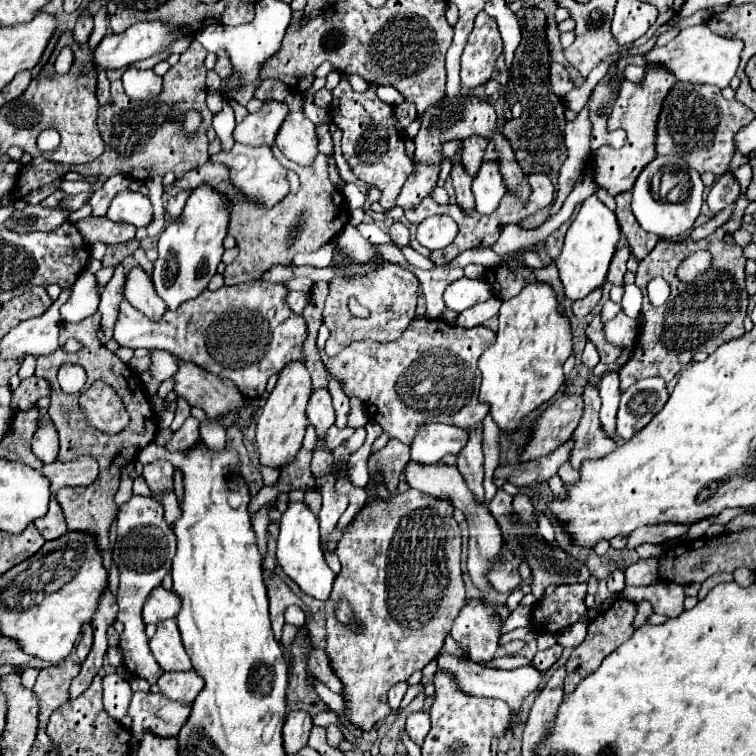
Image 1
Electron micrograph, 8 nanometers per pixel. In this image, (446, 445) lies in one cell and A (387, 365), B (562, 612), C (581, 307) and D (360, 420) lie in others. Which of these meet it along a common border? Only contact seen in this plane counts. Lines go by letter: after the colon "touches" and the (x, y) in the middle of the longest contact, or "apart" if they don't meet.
A: touches (462, 431)
B: apart
C: apart
D: apart

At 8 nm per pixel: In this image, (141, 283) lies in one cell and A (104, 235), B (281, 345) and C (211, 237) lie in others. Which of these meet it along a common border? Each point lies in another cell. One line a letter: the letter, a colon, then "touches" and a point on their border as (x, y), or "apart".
A: apart
B: touches (143, 313)
C: touches (156, 292)

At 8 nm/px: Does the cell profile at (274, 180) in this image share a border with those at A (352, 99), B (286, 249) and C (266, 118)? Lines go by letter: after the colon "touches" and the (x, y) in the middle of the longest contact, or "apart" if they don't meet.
A: apart
B: touches (265, 207)
C: touches (253, 145)

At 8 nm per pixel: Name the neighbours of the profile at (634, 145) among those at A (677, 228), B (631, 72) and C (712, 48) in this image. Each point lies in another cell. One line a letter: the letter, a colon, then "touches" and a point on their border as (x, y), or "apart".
A: touches (641, 171)
B: touches (637, 83)
C: touches (665, 70)

